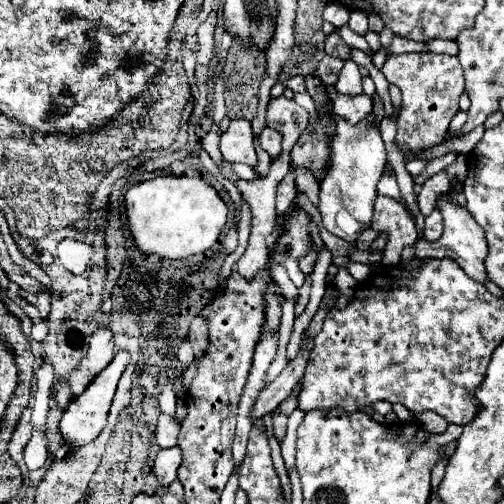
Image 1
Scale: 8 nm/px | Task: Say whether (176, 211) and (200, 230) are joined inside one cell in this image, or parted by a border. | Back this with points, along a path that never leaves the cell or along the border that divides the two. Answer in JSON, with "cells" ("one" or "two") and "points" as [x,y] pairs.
{"cells":"one","points":[[188,223]]}

